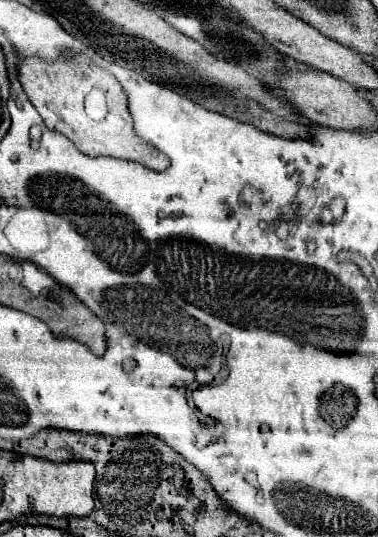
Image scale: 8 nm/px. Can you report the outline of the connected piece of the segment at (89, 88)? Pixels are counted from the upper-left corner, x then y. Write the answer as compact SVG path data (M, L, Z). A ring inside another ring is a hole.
M32 57L28 61L22 61L18 71L20 83L30 103L44 119L44 125L66 135L84 155L130 159L154 171L164 171L170 165L168 157L164 157L164 161L158 161L158 157L152 155L152 147L136 137L120 83L106 69L92 65L86 57L60 59L52 65L46 65L46 61Z

